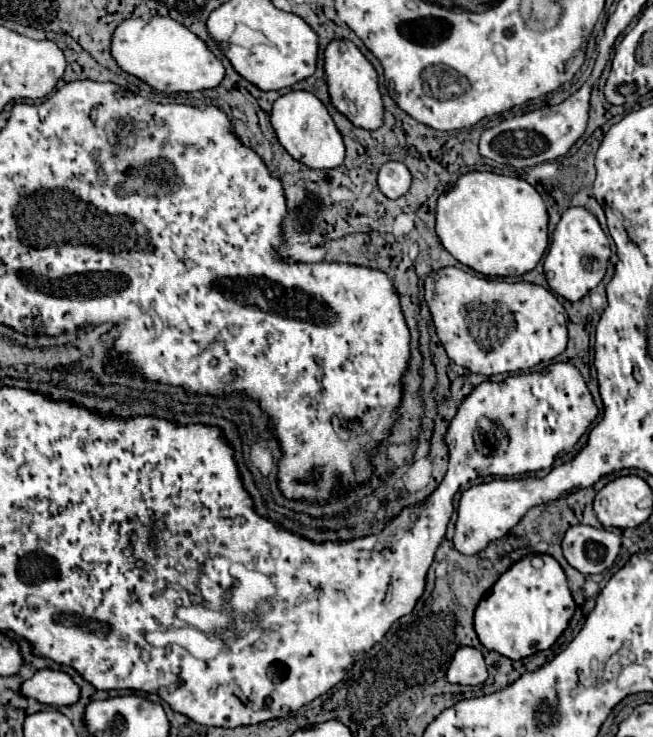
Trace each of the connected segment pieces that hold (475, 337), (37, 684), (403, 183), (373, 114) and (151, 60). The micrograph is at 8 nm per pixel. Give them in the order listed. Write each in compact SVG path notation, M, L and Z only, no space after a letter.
M447 266L431 272L425 278L425 302L435 322L437 338L441 340L447 356L455 364L483 376L529 370L539 362L553 360L567 346L567 312L561 302L551 294L551 290L539 284L505 282L477 276L455 266Z
M37 670L31 678L23 680L19 694L25 698L35 698L49 706L71 706L79 700L79 686L71 680L67 672Z
M387 162L379 170L377 184L387 198L399 198L409 190L411 174L403 162Z
M333 40L327 44L325 52L325 76L329 86L331 104L357 128L377 130L383 124L383 102L377 84L377 72L371 62L361 54L361 50L349 40Z
M163 16L123 20L113 32L111 56L127 74L169 94L217 88L225 76L223 64L211 54L203 40L179 22Z

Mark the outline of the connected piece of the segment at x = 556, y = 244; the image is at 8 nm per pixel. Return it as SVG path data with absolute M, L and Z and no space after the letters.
M569 208L555 226L551 246L543 262L547 284L555 294L571 302L581 300L591 288L595 288L603 280L609 256L609 240L601 230L597 218L585 208Z

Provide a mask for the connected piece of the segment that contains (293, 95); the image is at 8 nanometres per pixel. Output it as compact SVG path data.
M295 90L279 96L271 110L271 124L281 146L307 168L337 168L343 164L345 146L339 130L335 128L327 108L321 100L305 90Z

